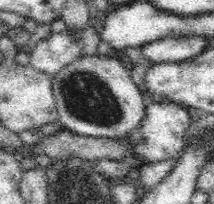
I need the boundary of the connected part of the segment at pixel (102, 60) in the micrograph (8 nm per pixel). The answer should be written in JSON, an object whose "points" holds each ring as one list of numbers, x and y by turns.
{"points":[[112,53,110,55,81,55,78,59,72,60,70,65,62,67,51,77,51,88,59,115,58,121,64,125,64,129,76,135,124,138,136,131,142,119,146,117,146,105,144,105,142,92,130,77,130,70]]}

